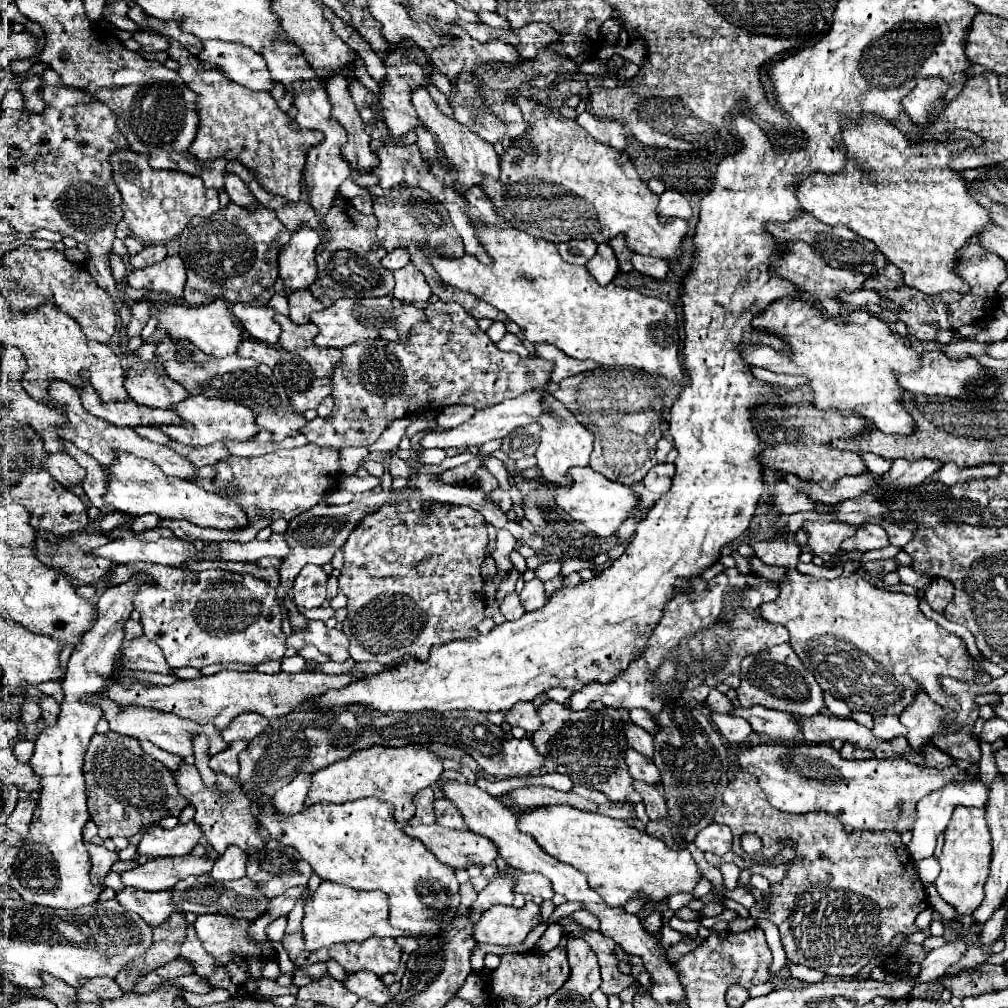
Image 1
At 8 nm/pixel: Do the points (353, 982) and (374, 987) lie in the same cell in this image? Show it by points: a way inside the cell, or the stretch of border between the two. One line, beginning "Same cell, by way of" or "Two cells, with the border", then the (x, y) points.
Same cell, by way of (362, 988)

